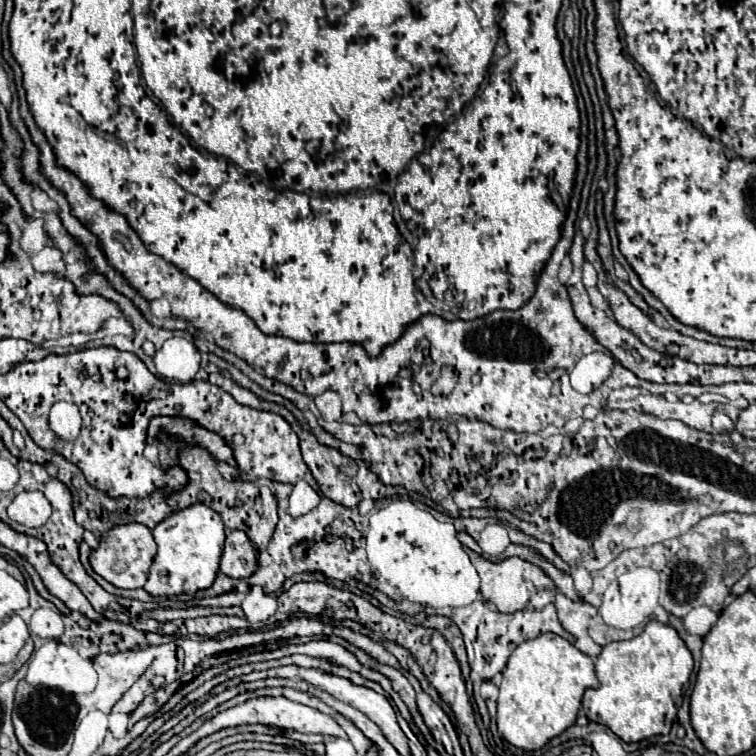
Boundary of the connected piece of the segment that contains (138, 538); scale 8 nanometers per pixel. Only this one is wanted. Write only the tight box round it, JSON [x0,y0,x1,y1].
[90,523,156,589]

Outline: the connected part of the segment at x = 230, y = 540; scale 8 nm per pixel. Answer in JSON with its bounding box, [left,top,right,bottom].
[220,531,256,579]

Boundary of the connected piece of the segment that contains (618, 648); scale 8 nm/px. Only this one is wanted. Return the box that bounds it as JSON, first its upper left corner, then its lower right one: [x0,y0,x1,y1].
[582,621,694,741]

